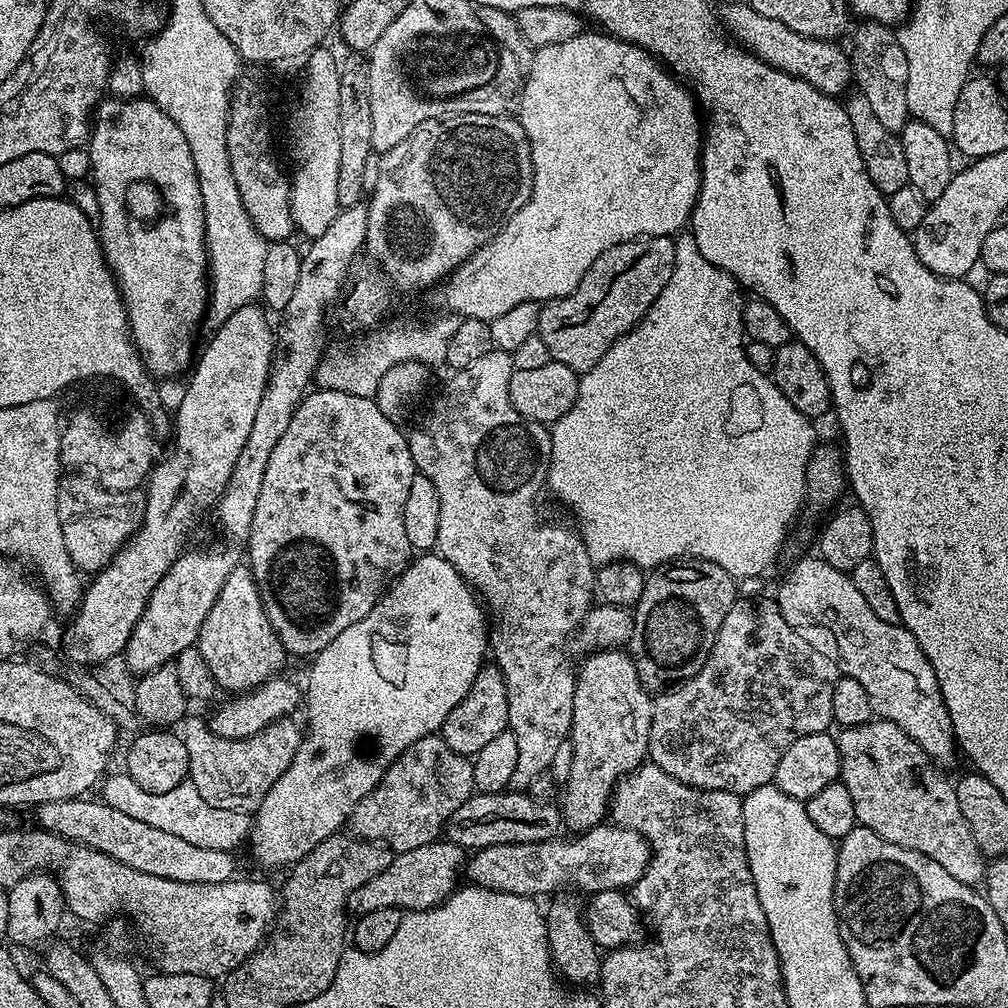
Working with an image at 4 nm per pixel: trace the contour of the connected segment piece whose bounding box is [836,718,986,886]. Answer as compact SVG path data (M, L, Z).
M873 718L865 724L840 728L836 745L840 755L838 780L846 786L846 790L850 790L859 827L874 830L874 834L886 838L886 842L894 842L898 846L918 850L918 854L926 854L926 858L934 858L934 862L958 878L958 882L976 886L983 881L986 857L972 837L970 826L958 806L955 783L940 773L943 771L932 763L922 746L918 746L918 742L914 742L906 730L894 726L894 722L889 720Z

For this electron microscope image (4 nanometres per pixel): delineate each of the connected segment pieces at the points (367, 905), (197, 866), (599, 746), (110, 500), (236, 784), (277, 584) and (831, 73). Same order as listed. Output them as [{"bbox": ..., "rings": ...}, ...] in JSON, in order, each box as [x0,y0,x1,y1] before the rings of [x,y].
[{"bbox":[354,838,465,914],"rings":[[[441,838],[435,844],[418,846],[418,850],[406,850],[393,855],[390,866],[386,866],[382,874],[374,874],[366,886],[358,889],[354,897],[355,911],[357,908],[357,913],[363,914],[370,910],[398,908],[408,912],[421,912],[423,908],[435,908],[456,891],[465,868],[465,849],[447,838]]]},{"bbox":[34,798,236,884],"rings":[[[92,798],[39,804],[34,810],[35,821],[44,831],[110,854],[112,858],[143,873],[154,874],[155,877],[203,884],[220,884],[235,877],[236,862],[232,852],[191,845],[166,830],[155,829],[138,818],[128,817],[122,810],[115,809],[103,800],[88,799]]]},{"bbox":[558,650,653,834],"rings":[[[597,650],[587,659],[584,665],[579,665],[576,674],[570,733],[574,762],[570,762],[570,778],[562,785],[562,795],[558,800],[563,827],[569,828],[567,831],[572,834],[582,833],[593,828],[595,824],[605,823],[610,812],[612,793],[615,792],[620,779],[649,759],[648,739],[653,697],[638,678],[638,670],[631,656],[624,650]]]},{"bbox":[58,474,147,574],"rings":[[[64,474],[60,478],[60,489],[58,490],[58,522],[62,522],[62,534],[66,538],[66,550],[70,558],[76,563],[77,569],[84,574],[95,574],[104,569],[116,551],[125,544],[138,529],[144,520],[147,495],[143,491],[134,492],[111,492],[103,488],[99,479],[92,480],[88,474]]]},{"bbox":[182,718,302,813],"rings":[[[292,718],[275,720],[273,724],[266,726],[250,738],[231,740],[212,731],[207,719],[185,719],[182,724],[182,727],[184,726],[182,735],[188,755],[188,775],[192,785],[198,790],[198,794],[202,794],[202,798],[206,798],[206,802],[210,802],[210,806],[222,806],[226,810],[240,810],[251,813],[259,808],[262,798],[266,798],[270,786],[274,786],[274,782],[278,782],[278,778],[282,778],[282,774],[286,774],[286,766],[290,766],[290,762],[294,762],[294,754],[298,754],[298,746],[302,739],[302,728],[301,725],[299,728],[294,721],[295,719]]]},{"bbox":[246,388,418,658],"rings":[[[325,388],[312,390],[301,400],[298,410],[294,410],[294,418],[290,418],[290,426],[286,426],[282,438],[278,438],[278,446],[274,446],[270,454],[270,462],[266,462],[266,474],[262,478],[258,506],[254,506],[252,515],[252,529],[246,545],[246,560],[249,560],[247,563],[250,565],[251,574],[260,591],[262,606],[270,618],[270,624],[277,638],[280,639],[280,644],[289,657],[315,658],[323,648],[330,646],[330,642],[334,642],[334,638],[338,638],[338,634],[342,634],[342,630],[346,630],[346,626],[354,626],[354,622],[366,618],[366,614],[370,614],[370,610],[380,601],[392,581],[402,575],[410,563],[414,549],[406,538],[406,525],[402,523],[402,510],[406,510],[406,497],[410,491],[410,482],[414,482],[418,473],[414,458],[410,454],[405,429],[402,430],[400,427],[397,421],[386,418],[386,414],[382,414],[382,410],[376,405],[373,397],[346,394],[342,390],[326,390]]]},{"bbox":[718,2,853,98],"rings":[[[743,2],[728,4],[724,9],[721,7],[718,15],[725,32],[741,48],[755,52],[757,58],[765,60],[778,70],[810,82],[810,86],[822,90],[822,94],[840,98],[849,91],[848,87],[850,89],[853,87],[849,53],[845,49],[843,52],[838,46],[839,43],[798,34],[790,30],[786,22],[778,22],[778,18],[766,18],[766,14],[758,14],[758,10],[750,10],[750,6],[746,6]]]}]

